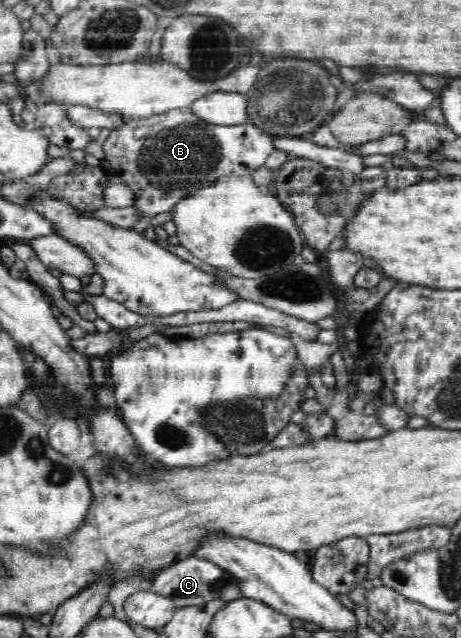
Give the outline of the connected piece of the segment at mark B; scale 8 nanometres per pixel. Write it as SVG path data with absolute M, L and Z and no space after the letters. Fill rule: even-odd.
M189 108L176 109L165 113L157 113L151 117L131 118L126 122L123 121L120 127L112 129L103 145L106 156L104 164L108 171L121 177L135 195L132 208L139 211L141 218L139 218L139 223L132 226L134 231L142 233L147 240L161 245L161 247L177 255L182 260L192 263L205 273L217 277L219 275L218 269L193 256L185 246L180 245L177 235L169 235L165 240L157 238L151 220L158 214L171 212L177 201L183 200L184 197L196 190L211 185L217 177L227 176L229 173L233 173L235 176L249 176L254 170L263 166L266 158L276 150L275 144L273 144L275 138L262 132L253 123L244 122L243 124L231 126L216 125L199 119L199 116L193 115Z

